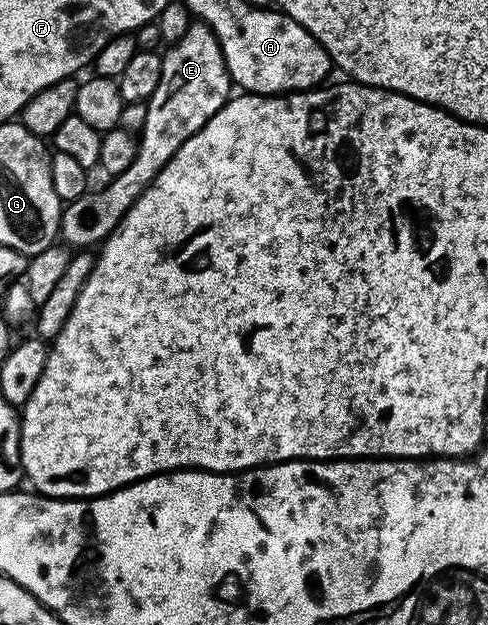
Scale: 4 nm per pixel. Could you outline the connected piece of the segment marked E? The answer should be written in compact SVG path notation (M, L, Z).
M191 21L188 32L184 32L184 36L173 42L167 50L170 51L162 54L160 84L156 84L156 92L152 92L150 101L144 106L146 119L142 122L142 138L140 134L137 139L138 151L132 164L128 164L128 168L124 168L124 172L113 175L107 186L102 186L99 190L87 189L84 196L65 203L62 211L60 238L67 247L94 245L97 247L105 242L106 237L120 224L120 220L126 215L128 208L132 208L132 204L136 204L136 200L144 192L144 188L148 188L148 184L152 184L152 180L156 180L160 168L164 168L164 164L168 164L168 160L172 160L172 156L176 156L176 152L182 147L184 140L188 140L193 134L200 132L200 128L204 128L204 124L208 124L208 120L212 120L215 112L225 102L230 101L232 97L230 73L226 67L218 37L205 22Z

